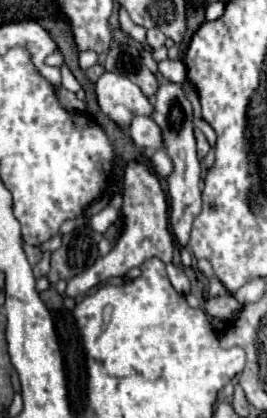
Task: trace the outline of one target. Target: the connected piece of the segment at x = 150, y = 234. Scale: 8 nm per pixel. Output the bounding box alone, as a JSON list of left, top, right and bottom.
[64,160,174,298]

